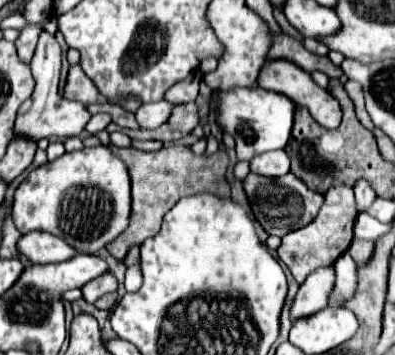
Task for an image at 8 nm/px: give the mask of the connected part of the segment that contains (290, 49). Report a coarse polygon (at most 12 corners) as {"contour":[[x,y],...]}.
{"contour":[[273,35],[271,59],[293,61],[307,73],[317,69],[327,77],[341,77],[329,57],[309,53],[301,41]]}

